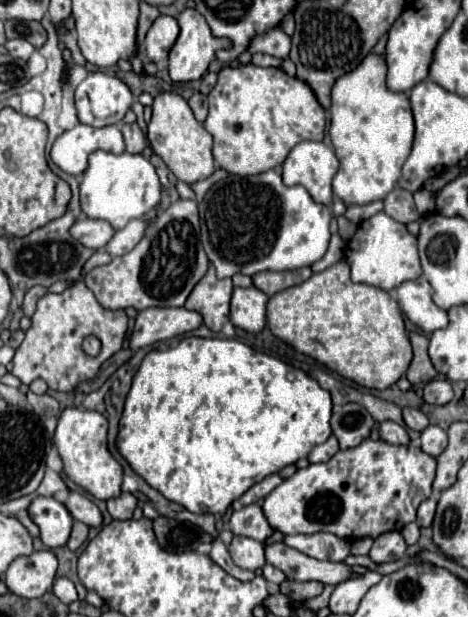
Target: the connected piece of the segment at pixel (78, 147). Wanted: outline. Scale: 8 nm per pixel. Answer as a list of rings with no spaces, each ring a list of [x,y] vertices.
[[[77,124],[73,130],[63,132],[53,148],[51,148],[51,160],[57,164],[63,172],[81,176],[87,168],[87,158],[95,150],[105,150],[113,154],[125,152],[123,134],[117,126],[103,126],[93,128],[85,124]]]

